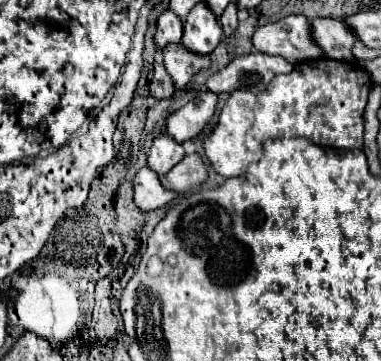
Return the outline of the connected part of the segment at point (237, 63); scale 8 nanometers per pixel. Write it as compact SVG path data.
M266 53L240 55L230 61L220 73L208 79L208 89L214 93L232 93L232 91L250 91L254 95L262 93L276 75L292 73L292 65L282 57L272 57Z

